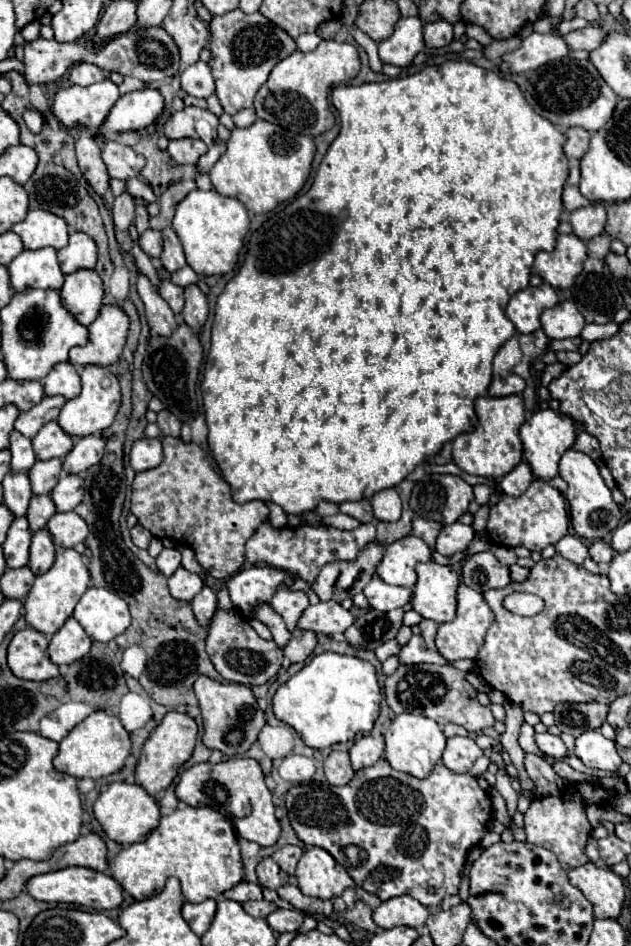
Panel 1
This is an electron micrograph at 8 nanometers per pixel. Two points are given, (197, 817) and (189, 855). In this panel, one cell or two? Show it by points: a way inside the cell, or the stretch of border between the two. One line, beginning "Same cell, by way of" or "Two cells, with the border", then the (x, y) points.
Same cell, by way of (197, 835)

